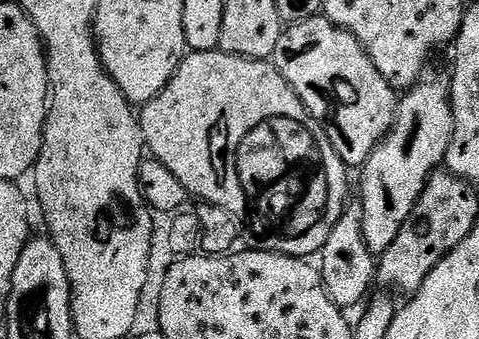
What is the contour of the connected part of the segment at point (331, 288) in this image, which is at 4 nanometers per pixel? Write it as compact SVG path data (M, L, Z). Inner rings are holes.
M351 202L343 209L341 218L337 218L337 226L333 226L333 234L329 234L325 242L321 259L323 264L318 265L318 270L323 275L323 285L329 298L341 309L358 309L368 299L371 283L374 285L377 280L377 258L369 246L365 246L363 237L362 203Z

